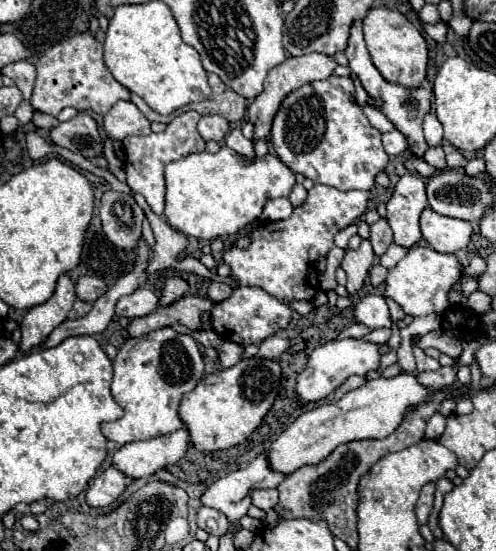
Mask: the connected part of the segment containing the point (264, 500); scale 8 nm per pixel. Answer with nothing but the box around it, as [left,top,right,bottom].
[252,490,278,510]

